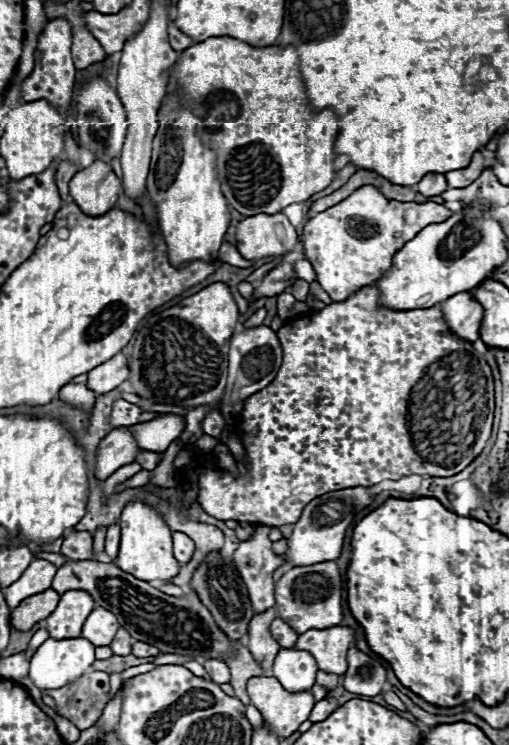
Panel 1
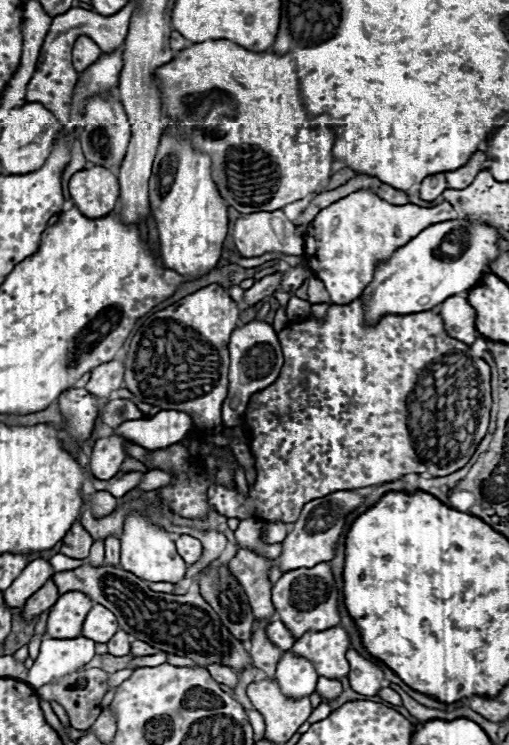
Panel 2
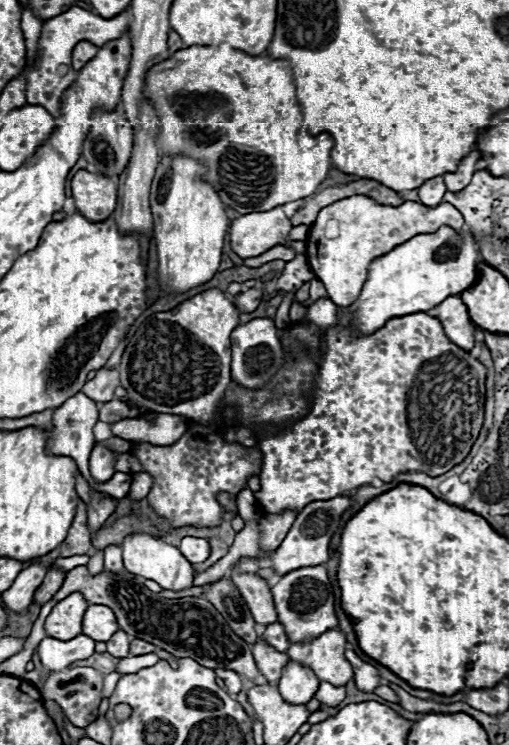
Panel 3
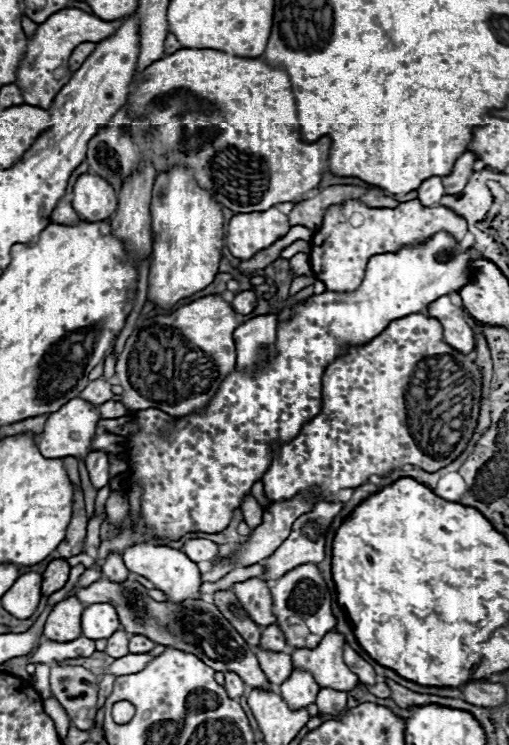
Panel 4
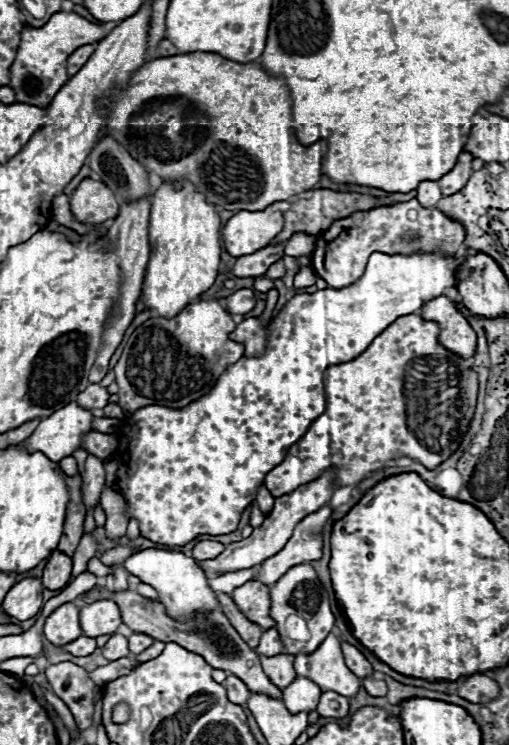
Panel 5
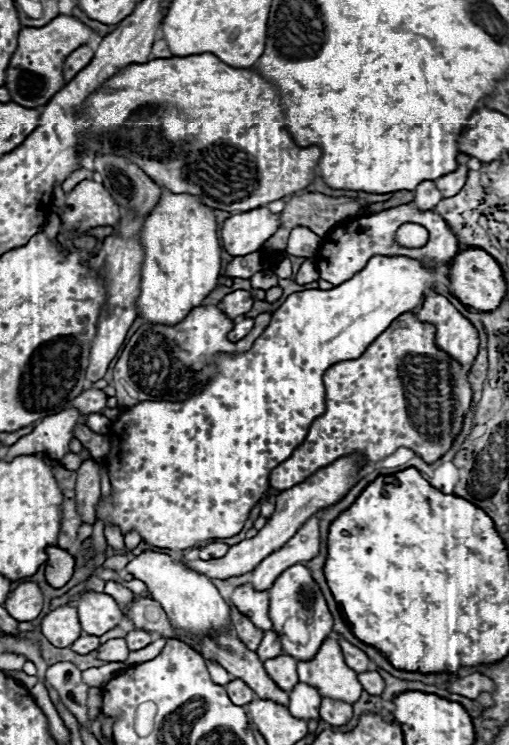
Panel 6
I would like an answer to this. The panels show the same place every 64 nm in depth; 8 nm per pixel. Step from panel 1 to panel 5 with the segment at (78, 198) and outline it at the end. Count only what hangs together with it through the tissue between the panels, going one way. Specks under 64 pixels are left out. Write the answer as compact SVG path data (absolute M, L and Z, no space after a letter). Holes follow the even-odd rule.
M84 178L70 198L70 212L82 224L100 224L116 218L118 208L110 188L92 178Z

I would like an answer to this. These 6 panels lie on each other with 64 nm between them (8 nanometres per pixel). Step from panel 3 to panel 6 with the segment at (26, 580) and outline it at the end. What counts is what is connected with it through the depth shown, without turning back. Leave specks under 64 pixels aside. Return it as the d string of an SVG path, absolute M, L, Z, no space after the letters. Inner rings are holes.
M24 582L20 584L4 602L4 608L8 610L8 614L12 618L16 618L18 622L30 622L36 620L38 614L44 608L42 602L42 592L34 582Z

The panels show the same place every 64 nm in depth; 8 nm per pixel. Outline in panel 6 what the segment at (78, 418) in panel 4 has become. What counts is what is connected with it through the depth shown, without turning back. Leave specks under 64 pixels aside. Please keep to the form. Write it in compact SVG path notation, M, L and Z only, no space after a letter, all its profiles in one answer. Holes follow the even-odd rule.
M72 408L62 410L50 418L44 418L28 436L22 436L16 444L8 446L6 450L6 462L22 456L22 454L50 454L50 458L62 458L66 452L70 452L68 444L74 438L72 430L78 422L80 414Z

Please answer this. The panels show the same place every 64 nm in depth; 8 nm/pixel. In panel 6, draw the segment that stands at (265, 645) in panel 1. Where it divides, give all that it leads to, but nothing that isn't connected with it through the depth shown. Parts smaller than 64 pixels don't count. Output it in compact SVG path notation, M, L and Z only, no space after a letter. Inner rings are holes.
M278 656L272 658L270 662L264 662L266 672L270 674L270 678L284 690L290 692L296 684L298 684L298 672L296 672L296 660L290 656Z

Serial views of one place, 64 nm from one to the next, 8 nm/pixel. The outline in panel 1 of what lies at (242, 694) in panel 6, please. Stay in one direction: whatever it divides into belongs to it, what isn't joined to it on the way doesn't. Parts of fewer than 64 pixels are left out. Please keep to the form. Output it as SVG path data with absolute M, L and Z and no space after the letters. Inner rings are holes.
M206 660L204 668L216 684L228 684L230 682L230 668L222 660Z

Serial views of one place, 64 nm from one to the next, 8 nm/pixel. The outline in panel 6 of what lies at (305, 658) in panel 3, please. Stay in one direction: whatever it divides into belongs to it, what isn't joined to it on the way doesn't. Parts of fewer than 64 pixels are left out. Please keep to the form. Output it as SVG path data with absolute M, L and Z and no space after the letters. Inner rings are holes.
M332 638L324 640L312 660L298 662L298 674L300 682L314 686L322 698L354 704L362 694L362 684L358 682L356 672L346 666L342 650Z

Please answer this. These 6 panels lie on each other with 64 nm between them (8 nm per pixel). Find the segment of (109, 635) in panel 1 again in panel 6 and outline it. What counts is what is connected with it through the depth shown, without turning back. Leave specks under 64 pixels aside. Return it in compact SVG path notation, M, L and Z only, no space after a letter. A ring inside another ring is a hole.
M82 592L78 598L78 616L82 630L90 636L102 636L122 620L122 610L104 592Z

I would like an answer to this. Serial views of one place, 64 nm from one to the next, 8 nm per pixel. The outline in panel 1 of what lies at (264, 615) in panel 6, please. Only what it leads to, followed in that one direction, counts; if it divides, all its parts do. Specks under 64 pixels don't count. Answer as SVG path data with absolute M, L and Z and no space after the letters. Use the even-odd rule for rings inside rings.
M260 526L250 540L240 542L232 556L232 564L248 588L256 614L262 614L274 606L272 572L284 564L284 558L272 554L270 546L272 542L264 534L264 526Z

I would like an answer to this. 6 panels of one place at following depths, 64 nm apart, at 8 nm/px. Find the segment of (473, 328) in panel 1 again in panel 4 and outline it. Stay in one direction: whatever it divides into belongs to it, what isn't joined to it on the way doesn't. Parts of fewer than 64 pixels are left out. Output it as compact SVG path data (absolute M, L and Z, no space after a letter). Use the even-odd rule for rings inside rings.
M448 296L434 300L428 308L422 310L426 316L442 322L444 342L462 354L470 354L474 350L474 332L468 326L464 312L450 302Z

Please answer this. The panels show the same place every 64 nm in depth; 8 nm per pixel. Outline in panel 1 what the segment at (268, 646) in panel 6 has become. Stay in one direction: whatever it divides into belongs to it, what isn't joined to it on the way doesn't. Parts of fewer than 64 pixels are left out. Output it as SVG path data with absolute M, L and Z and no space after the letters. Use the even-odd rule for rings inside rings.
M276 618L270 626L272 638L282 646L282 648L294 648L298 634L294 634L294 630L290 630L290 626L286 626L286 622L282 622L280 618Z

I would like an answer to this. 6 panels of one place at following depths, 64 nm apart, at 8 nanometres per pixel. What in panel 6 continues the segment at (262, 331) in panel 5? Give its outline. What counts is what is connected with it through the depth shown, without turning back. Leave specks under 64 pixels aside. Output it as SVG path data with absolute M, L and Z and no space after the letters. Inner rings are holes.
M244 318L242 322L234 324L234 328L228 332L228 340L230 340L230 342L242 340L242 338L252 330L252 326L254 326L254 318Z

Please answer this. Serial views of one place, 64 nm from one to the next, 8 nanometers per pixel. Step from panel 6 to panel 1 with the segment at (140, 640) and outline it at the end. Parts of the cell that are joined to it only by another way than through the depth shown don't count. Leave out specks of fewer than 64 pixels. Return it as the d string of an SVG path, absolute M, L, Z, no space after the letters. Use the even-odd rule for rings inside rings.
M136 642L136 644L132 646L132 654L138 656L138 658L148 658L148 656L158 656L160 650L158 650L156 646L146 644L146 642Z

